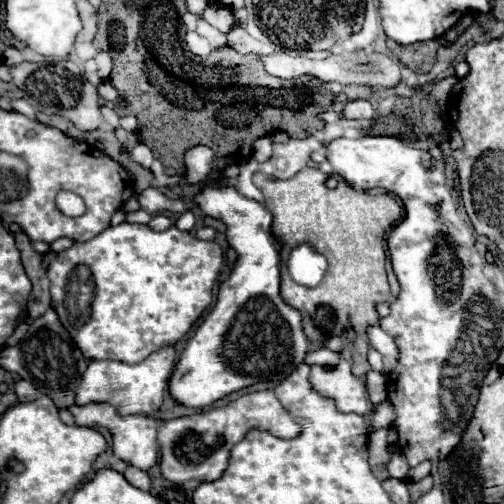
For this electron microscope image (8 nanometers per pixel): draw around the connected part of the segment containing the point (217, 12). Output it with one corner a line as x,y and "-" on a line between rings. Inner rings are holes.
207,6
203,12
203,18
215,28
233,28
233,16
229,12
225,12
223,8

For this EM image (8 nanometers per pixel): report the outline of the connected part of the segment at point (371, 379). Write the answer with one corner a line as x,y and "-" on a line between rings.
371,370
367,374
367,386
369,386
369,396
371,396
373,406
387,400
387,380
385,380
385,376
381,372

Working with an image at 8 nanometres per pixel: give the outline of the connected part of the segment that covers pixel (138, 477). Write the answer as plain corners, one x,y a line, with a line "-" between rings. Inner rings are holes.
127,466
127,470
123,472
123,476
127,478
127,482
131,482
131,484
133,484
135,488
139,488
139,490
149,490
149,486
151,486
149,474
147,474
145,470
135,468
135,466

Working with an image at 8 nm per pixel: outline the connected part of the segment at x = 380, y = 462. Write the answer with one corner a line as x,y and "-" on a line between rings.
379,428
371,434
369,438
369,464
371,468
383,468
389,462
389,452
387,452
387,428

